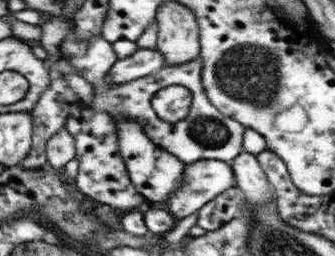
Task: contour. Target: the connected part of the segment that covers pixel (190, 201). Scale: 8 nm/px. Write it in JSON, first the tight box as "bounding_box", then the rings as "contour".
{"bounding_box":[167,159,236,219],"contour":[[[205,159],[184,166],[183,184],[167,199],[169,211],[182,219],[195,214],[205,203],[236,186],[234,171],[227,162]]]}

